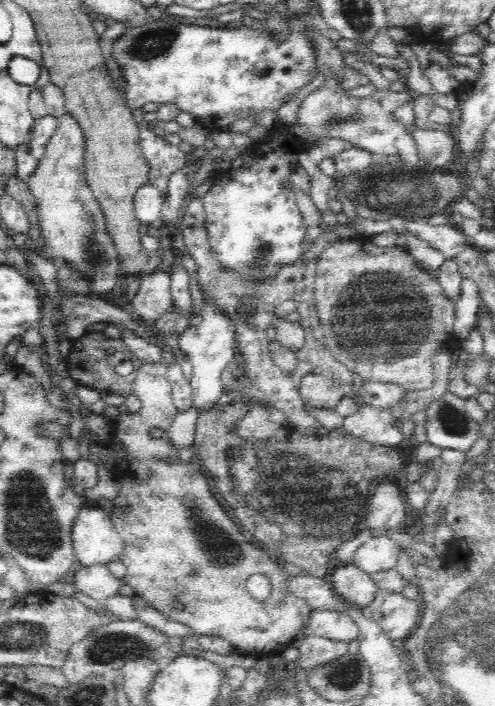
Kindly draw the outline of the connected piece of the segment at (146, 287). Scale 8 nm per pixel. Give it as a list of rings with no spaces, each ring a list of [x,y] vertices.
[[[156,270],[153,273],[143,276],[139,280],[138,294],[130,302],[126,303],[128,309],[149,329],[152,329],[155,322],[166,313],[170,307],[174,306],[170,291],[171,271]]]

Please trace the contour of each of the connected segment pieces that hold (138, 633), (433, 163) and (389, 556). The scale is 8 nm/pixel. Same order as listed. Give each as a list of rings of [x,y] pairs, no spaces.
[[[137,618],[118,620],[108,626],[98,626],[94,634],[74,644],[69,649],[60,669],[64,677],[68,679],[68,685],[75,685],[88,676],[111,675],[114,670],[121,669],[124,661],[128,659],[148,657],[158,664],[170,664],[177,656],[180,656],[181,647],[184,647],[181,639],[180,637],[166,637],[162,632],[152,629]]]
[[[416,129],[413,139],[418,157],[425,167],[443,170],[452,164],[455,141],[446,132],[431,129]]]
[[[389,536],[370,538],[364,542],[354,556],[353,563],[360,570],[372,576],[396,567],[401,547]]]

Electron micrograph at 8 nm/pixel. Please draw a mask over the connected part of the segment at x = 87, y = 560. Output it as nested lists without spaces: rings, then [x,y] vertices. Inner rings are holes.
[[[84,508],[73,523],[72,541],[77,567],[108,565],[118,561],[124,550],[109,514]]]

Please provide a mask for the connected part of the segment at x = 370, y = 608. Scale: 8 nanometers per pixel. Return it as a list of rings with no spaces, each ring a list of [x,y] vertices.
[[[377,589],[374,600],[361,611],[367,619],[382,628],[390,641],[404,642],[420,622],[421,599],[410,600],[401,593]]]

